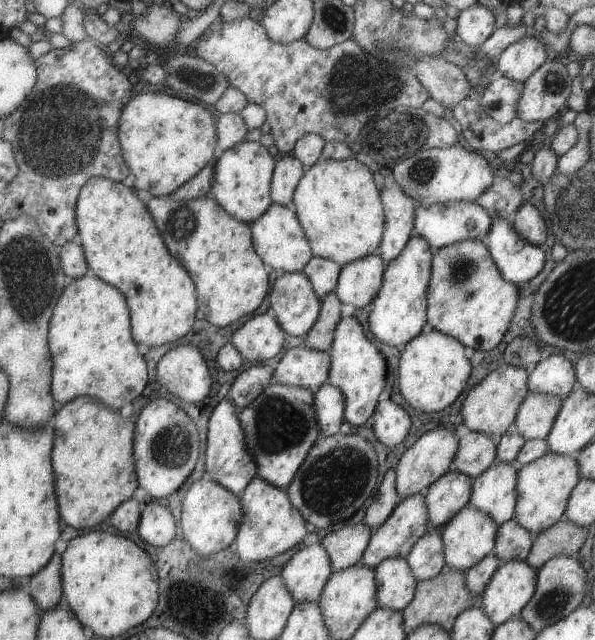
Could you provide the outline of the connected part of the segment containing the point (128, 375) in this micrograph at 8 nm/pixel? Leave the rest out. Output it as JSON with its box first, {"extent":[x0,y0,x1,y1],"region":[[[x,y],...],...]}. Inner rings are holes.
{"extent":[47,274,146,410],"region":[[[84,274],[64,286],[50,316],[47,342],[53,367],[51,394],[57,406],[78,396],[88,396],[119,410],[126,401],[136,399],[146,385],[146,364],[131,336],[126,298],[113,285],[96,276]]]}

